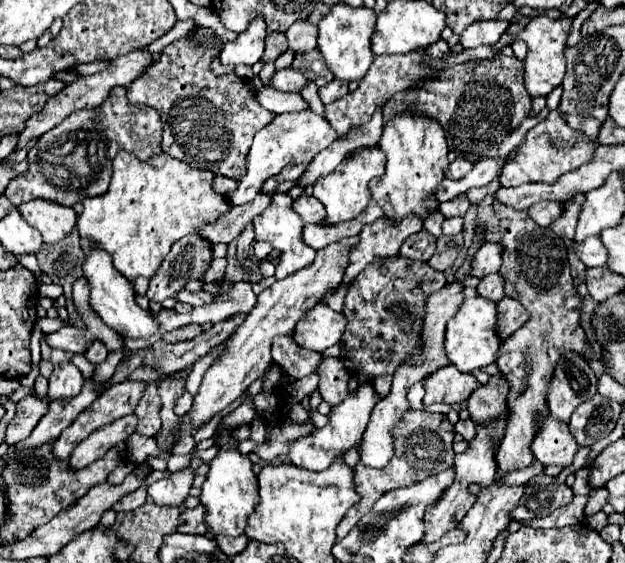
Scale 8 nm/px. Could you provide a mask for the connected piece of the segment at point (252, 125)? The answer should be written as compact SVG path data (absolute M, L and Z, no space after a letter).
M194 27L182 39L178 39L162 49L158 61L154 61L148 67L148 71L128 87L128 99L136 105L154 107L160 113L162 127L164 127L164 133L162 133L162 151L164 153L168 153L192 167L208 169L216 175L226 175L226 177L238 179L244 175L246 155L252 145L254 135L274 119L274 113L264 109L258 103L256 91L250 89L250 83L246 79L240 79L234 73L218 77L210 71L210 63L212 63L212 59L216 59L220 55L220 49L222 49L220 39L214 39L210 45L202 45L202 41L196 39L196 27Z

